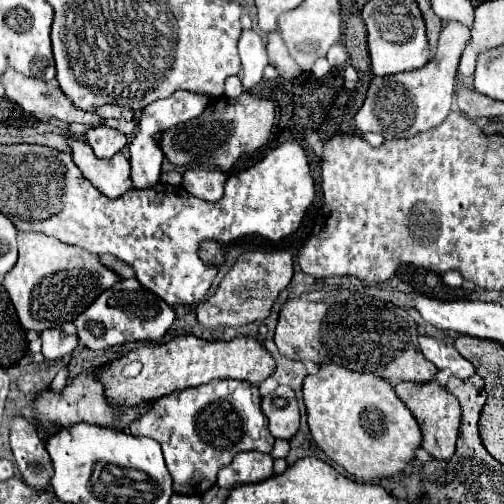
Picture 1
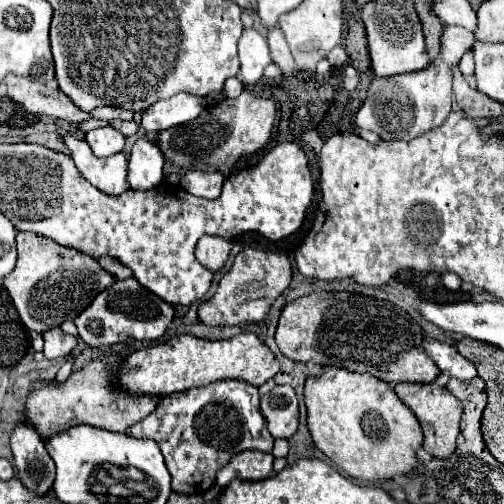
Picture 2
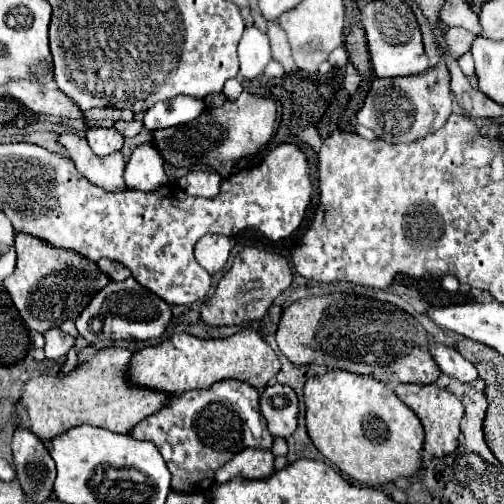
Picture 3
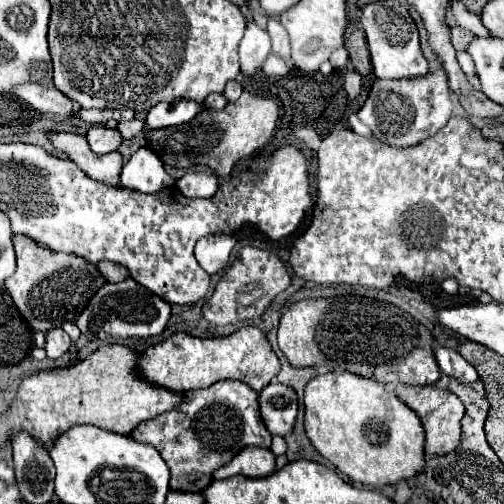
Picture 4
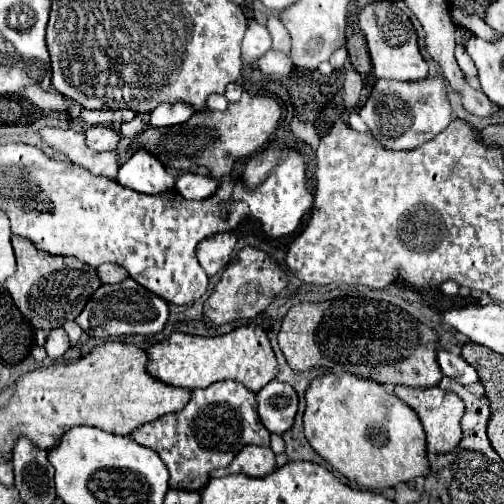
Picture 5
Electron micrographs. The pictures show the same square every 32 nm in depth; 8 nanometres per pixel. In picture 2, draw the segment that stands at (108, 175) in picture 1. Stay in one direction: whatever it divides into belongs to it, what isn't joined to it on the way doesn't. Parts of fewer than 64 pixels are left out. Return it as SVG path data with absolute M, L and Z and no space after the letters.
M66 134L66 136L62 136L62 142L68 146L70 156L76 162L80 174L90 184L94 184L102 192L108 192L114 196L128 190L128 182L126 182L128 162L122 152L112 154L108 158L98 158L98 156L94 156L94 152L86 140Z

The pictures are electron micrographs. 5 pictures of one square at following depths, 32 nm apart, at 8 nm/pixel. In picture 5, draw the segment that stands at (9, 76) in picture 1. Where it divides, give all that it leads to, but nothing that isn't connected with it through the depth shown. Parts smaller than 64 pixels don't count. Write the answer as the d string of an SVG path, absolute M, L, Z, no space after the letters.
M28 88L28 92L24 92L24 98L28 98L40 110L60 112L60 110L70 108L70 102L64 96L60 96L56 92L40 92L40 88Z

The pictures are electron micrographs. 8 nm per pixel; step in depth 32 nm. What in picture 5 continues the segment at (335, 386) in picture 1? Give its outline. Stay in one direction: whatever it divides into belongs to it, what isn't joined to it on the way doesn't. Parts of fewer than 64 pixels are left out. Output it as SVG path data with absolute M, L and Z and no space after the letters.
M348 372L312 380L306 390L304 434L336 472L366 490L390 488L428 474L426 434L418 414L386 386Z

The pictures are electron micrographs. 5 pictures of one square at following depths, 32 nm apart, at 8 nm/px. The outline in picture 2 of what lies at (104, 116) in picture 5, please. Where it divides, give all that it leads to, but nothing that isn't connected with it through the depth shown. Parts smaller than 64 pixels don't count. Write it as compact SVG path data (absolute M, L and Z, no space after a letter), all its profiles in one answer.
M100 106L96 110L92 110L92 118L100 118L100 120L116 120L116 118L126 118L126 112L122 108L116 106Z

